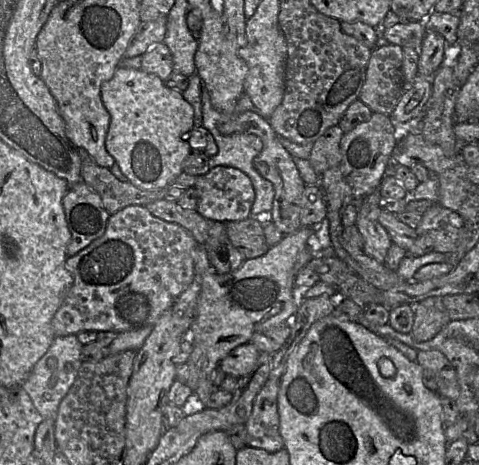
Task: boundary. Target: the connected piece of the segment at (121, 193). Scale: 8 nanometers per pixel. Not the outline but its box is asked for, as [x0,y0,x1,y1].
[78,149,169,214]

